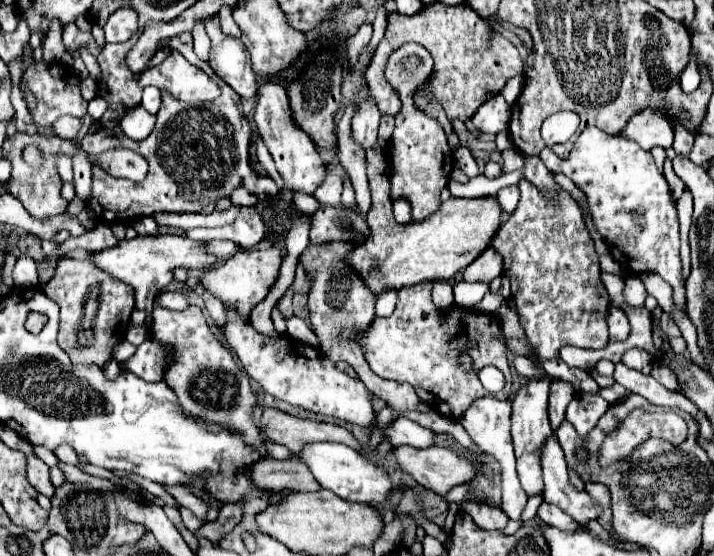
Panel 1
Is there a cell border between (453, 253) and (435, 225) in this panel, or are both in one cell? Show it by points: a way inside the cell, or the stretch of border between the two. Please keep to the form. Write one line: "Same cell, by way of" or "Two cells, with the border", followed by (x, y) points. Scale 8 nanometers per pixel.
Same cell, by way of (443, 239)

